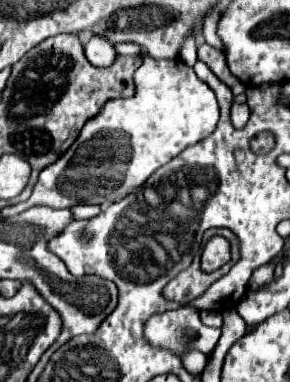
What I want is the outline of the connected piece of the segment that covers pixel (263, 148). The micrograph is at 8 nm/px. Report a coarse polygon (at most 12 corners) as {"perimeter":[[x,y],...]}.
{"perimeter":[[260,133],[252,139],[256,153],[268,153],[274,147],[270,133]]}

